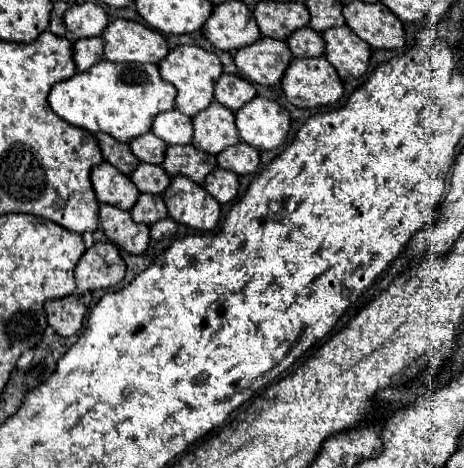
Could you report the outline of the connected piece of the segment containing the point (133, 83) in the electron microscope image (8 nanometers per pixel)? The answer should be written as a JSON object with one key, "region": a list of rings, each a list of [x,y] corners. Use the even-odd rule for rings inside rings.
{"region":[[[100,60],[90,70],[54,84],[48,94],[48,104],[68,124],[80,126],[90,134],[106,132],[120,142],[130,142],[150,130],[158,112],[172,110],[174,98],[176,88],[162,80],[158,66]]]}

